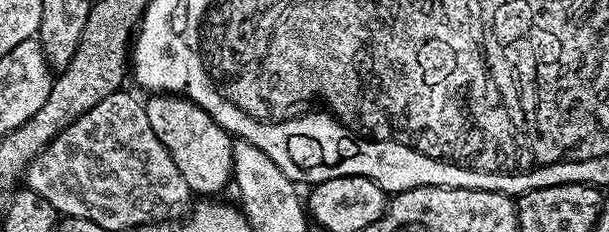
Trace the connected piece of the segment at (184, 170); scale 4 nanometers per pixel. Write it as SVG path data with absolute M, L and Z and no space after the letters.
M155 94L149 99L144 105L149 124L162 145L169 150L192 193L215 196L226 184L228 187L233 178L232 150L235 145L231 134L191 100L174 94Z

